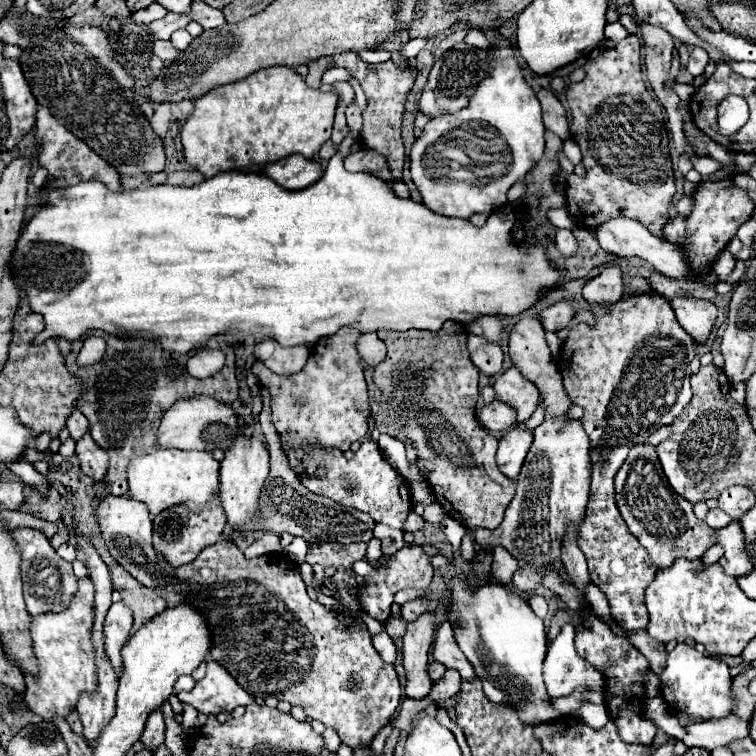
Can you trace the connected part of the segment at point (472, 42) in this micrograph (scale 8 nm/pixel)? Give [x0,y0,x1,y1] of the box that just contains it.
[465,28,491,50]

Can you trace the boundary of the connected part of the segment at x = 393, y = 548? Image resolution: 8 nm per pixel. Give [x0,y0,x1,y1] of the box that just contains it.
[375,524,405,556]

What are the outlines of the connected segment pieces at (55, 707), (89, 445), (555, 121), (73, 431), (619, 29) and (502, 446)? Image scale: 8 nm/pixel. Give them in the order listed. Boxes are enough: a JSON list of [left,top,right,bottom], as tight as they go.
[[25,578,97,720],[77,434,109,480],[537,90,569,140],[67,410,89,442],[605,22,627,40],[497,428,533,480]]

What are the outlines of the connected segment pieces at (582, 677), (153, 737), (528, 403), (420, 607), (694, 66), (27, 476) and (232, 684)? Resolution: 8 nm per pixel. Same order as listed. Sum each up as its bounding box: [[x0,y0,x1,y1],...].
[[543,624,605,696],[141,712,165,752],[493,368,539,422],[401,598,429,622],[687,46,709,76],[5,460,45,490],[177,660,253,716]]

